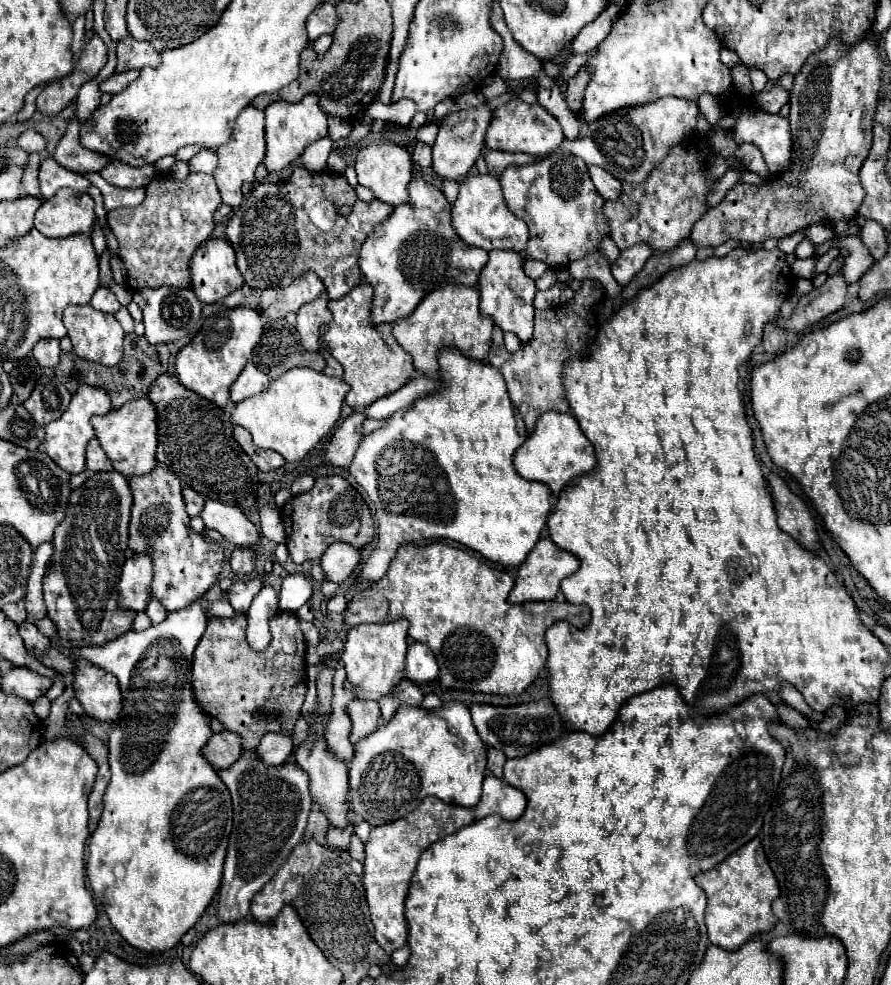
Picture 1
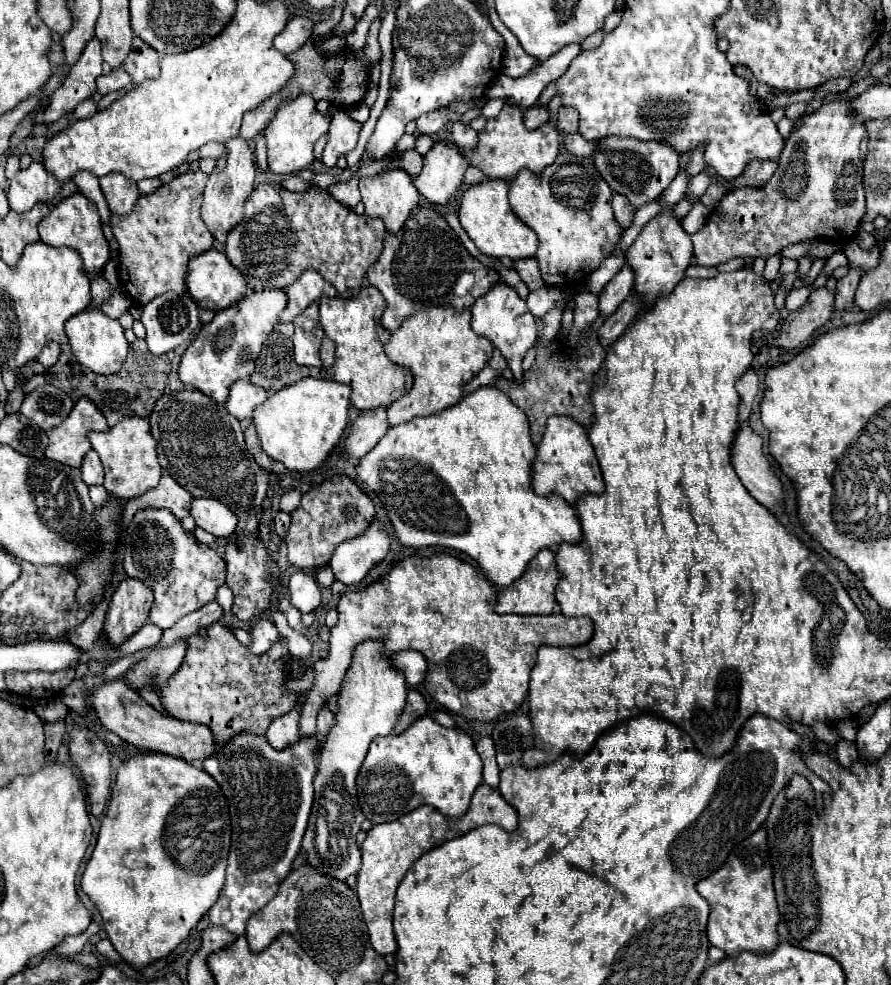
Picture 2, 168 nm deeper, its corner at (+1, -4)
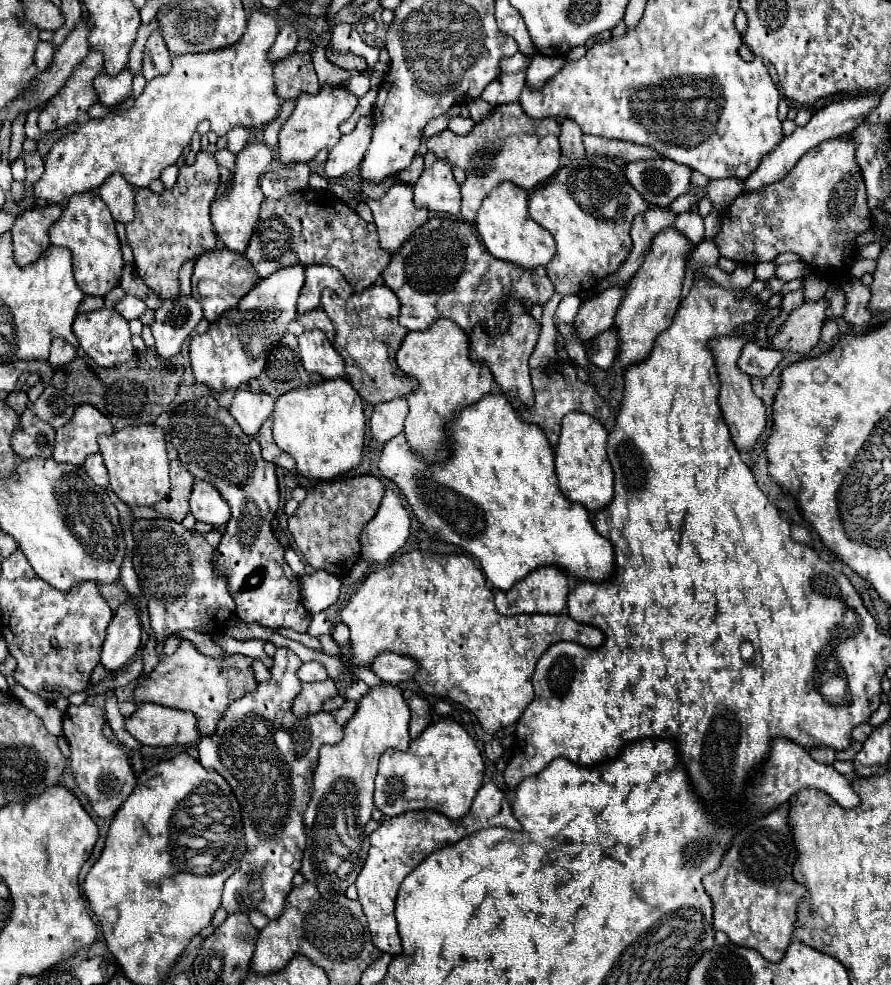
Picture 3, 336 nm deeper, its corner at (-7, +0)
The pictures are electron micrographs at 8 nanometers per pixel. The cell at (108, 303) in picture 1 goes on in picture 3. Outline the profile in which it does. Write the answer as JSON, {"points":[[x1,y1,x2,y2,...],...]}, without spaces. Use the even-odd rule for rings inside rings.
{"points":[[124,295,124,297,114,305,114,309,116,309,122,317,126,317,126,319,130,321,130,319,138,319,138,317,146,311,146,303,144,303,142,299,134,297,134,295]]}

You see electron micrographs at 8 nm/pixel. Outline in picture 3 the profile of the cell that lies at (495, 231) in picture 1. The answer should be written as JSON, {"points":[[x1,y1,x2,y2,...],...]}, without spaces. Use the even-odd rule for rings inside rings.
{"points":[[504,181,496,189,488,193,488,197,482,201,482,207,476,215,476,229,484,239,486,249,502,261,512,261,524,269,534,269,538,265,548,265,548,261,556,253,554,237,540,227,532,217,528,215,528,191,520,189,518,185]]}

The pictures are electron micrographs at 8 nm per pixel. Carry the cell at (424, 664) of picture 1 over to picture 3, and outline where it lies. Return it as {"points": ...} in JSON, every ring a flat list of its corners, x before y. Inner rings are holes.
{"points":[[382,653,374,663,372,663,372,671,386,683,398,685,402,681,412,679,418,673,420,665,416,659,412,657,404,657,404,655,394,655,394,653]]}

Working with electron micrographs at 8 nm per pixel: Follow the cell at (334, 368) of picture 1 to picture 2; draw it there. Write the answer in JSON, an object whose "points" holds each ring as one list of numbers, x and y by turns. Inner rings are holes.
{"points":[[324,337,324,339,322,339,320,357,322,357,324,369,330,369,330,367,332,367,332,363,334,363,334,343,332,343,328,337]]}

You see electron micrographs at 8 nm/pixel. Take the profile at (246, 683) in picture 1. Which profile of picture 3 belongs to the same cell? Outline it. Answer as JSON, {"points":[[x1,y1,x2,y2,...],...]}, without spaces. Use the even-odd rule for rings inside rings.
{"points":[[182,639,172,655,164,655,160,663,152,669,150,677,140,681,134,691,134,701,140,703,158,703,164,707,176,707,184,711,192,711,198,717,200,733,212,735,218,729,220,719,228,705,242,695,256,691,256,677,252,671,252,657,246,655,230,655,224,659,214,659,196,649,194,643]]}

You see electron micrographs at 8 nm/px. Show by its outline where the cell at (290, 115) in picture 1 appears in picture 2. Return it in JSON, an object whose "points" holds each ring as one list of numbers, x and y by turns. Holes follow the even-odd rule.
{"points":[[300,95,292,101,284,101,276,111,274,119,264,129,264,137,268,143,268,167,276,175,292,175,306,169,314,161,314,143,328,133,330,115,324,115,316,109,316,101,308,95]]}

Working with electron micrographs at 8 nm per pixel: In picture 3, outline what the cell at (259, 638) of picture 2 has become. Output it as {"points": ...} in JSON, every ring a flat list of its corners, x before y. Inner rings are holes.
{"points":[[276,647,274,667,270,669,272,679,266,683,258,683,258,689,254,693,246,693,244,697,234,701,228,707,228,713,224,713,224,721,220,723,218,731,212,737,202,737,198,743,200,763,206,769,214,769,222,773,222,777,230,783,240,803,242,821,244,821,246,853,240,861,240,867,224,883,222,907,226,909,226,913,238,913,238,911,250,913,244,901,238,899,236,895,244,895,254,873,260,875,262,891,264,891,264,899,256,905,256,911,260,911,268,919,276,919,282,913,284,899,292,889,292,877,300,871,302,853,306,847,304,811,312,797,312,775,318,765,318,749,324,743,336,743,342,737,342,727,336,725,332,713,320,711,318,715,312,715,306,719,296,719,292,715,292,701,300,693,300,679,294,675,300,663,302,661,298,659,294,651,290,651,288,647]]}

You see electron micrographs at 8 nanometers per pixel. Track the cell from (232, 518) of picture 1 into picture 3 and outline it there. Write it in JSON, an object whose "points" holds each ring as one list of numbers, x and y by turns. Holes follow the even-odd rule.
{"points":[[194,481,190,513,196,517,196,521,204,521,214,527,222,527,230,521,230,507,226,499,218,493,218,489,212,483,204,481]]}

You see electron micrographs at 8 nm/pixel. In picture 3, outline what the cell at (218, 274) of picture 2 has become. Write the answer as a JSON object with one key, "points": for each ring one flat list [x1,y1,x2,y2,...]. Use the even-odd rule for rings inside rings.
{"points":[[214,249,202,253,196,259,194,273,192,273,192,295,196,295,196,299,202,303,204,317,212,323,224,311,234,309,240,297,244,297,256,283,258,283,258,275,252,269,252,263,248,263,244,255,230,249]]}

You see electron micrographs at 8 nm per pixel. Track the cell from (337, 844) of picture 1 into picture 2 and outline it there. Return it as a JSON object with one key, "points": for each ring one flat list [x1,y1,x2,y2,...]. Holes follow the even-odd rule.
{"points":[[366,641,356,649,356,657,348,669,346,681,338,695,336,725,328,731,318,757,318,775,314,779,314,805,308,821,308,829,302,839,304,861,318,869,320,873,346,881,350,875,360,871,360,849,356,845,356,835,362,821,366,819,358,795,356,777,368,745,374,737,390,735,402,709,406,705,406,681,400,671,396,671,388,657,382,655,380,641]]}

